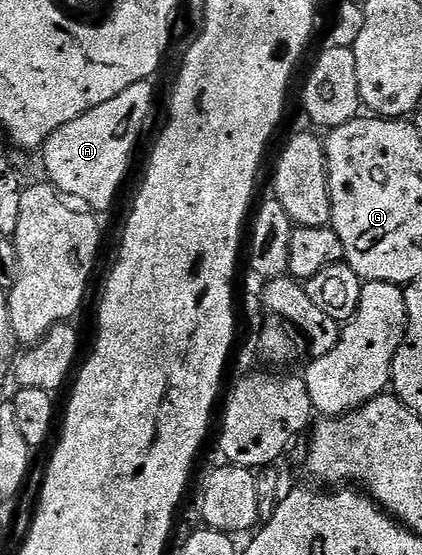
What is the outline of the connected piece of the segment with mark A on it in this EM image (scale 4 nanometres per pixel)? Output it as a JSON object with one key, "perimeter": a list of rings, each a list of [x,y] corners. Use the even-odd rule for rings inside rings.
{"perimeter":[[[151,81],[130,84],[114,100],[90,108],[90,112],[70,120],[70,124],[62,124],[42,147],[47,181],[61,194],[93,211],[110,209],[128,174],[140,129],[152,110],[152,85]]]}

